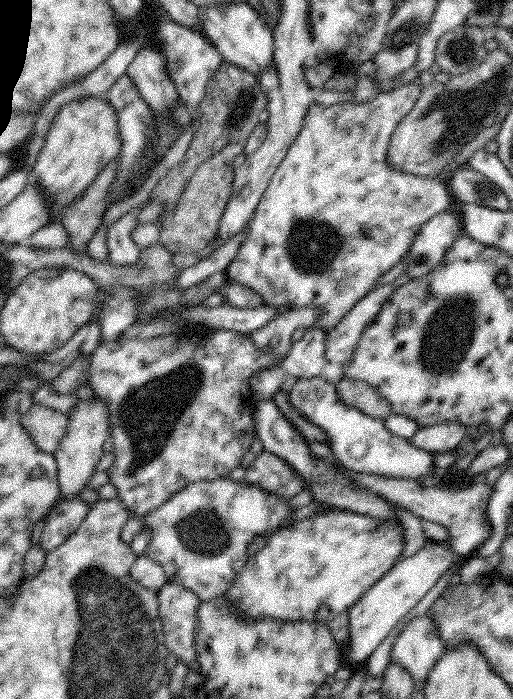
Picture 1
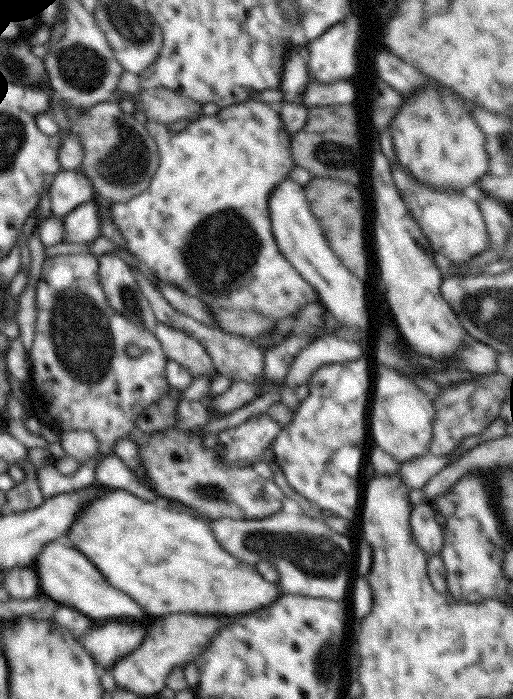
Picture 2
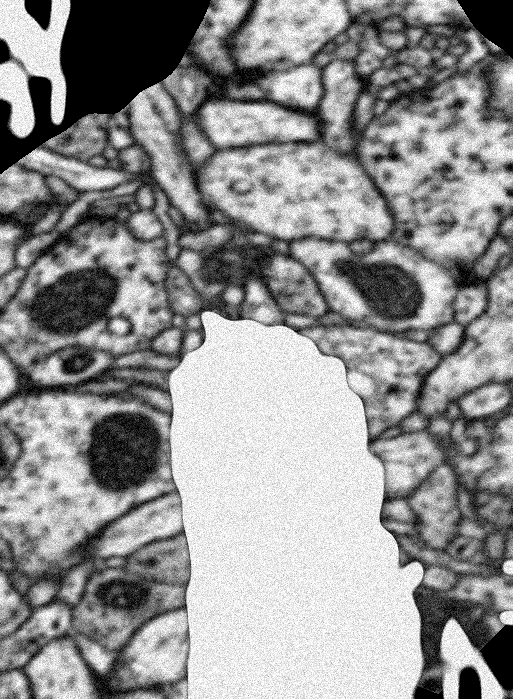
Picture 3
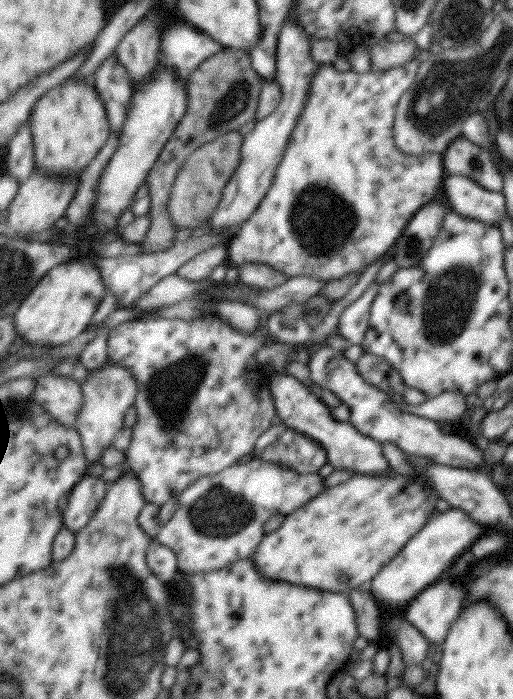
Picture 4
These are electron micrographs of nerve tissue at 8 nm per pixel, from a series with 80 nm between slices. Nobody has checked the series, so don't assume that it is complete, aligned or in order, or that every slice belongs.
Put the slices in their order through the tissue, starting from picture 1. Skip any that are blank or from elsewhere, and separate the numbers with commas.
1, 4, 3, 2

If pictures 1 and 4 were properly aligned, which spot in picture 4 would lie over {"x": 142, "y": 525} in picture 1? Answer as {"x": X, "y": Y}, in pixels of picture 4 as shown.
{"x": 160, "y": 510}

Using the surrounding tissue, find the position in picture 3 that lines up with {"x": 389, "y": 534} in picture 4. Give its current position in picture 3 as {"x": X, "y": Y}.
{"x": 281, "y": 167}

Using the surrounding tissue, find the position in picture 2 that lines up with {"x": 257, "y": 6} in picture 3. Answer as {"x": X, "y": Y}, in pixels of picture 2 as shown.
{"x": 17, "y": 689}

